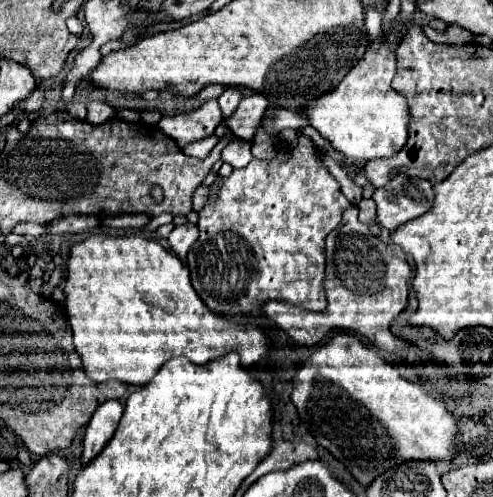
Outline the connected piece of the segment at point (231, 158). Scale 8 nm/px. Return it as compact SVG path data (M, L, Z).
M236 139L231 145L225 147L221 153L221 159L229 163L233 168L242 168L252 160L252 144L249 141Z

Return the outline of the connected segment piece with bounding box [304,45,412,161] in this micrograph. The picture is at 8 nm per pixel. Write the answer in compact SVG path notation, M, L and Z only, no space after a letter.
M384 45L378 51L368 47L362 61L334 91L304 107L304 113L310 117L310 125L318 129L322 137L330 139L336 151L344 153L352 161L394 157L408 141L412 117L406 99L390 85L394 67L396 57Z

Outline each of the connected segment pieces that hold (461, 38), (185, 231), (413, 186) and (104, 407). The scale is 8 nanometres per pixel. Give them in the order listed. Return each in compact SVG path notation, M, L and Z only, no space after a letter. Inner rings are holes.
M448 25L446 31L440 33L430 26L424 26L423 31L428 37L432 37L432 41L446 45L466 45L474 41L474 35L457 25Z
M184 223L172 229L168 237L168 245L178 255L178 259L186 259L186 253L194 245L196 239L198 239L198 227L192 223Z
M394 175L386 187L380 187L372 195L382 227L394 231L398 225L412 221L426 213L434 203L432 183L410 175Z
M114 399L102 403L94 411L94 415L86 427L86 435L84 435L82 463L88 463L106 447L106 443L112 439L112 435L118 427L120 417L122 417L122 405Z

